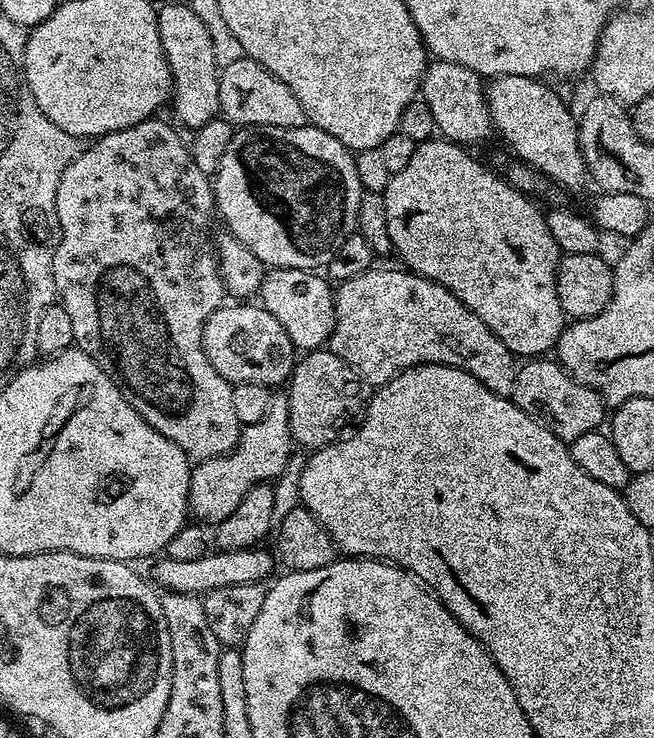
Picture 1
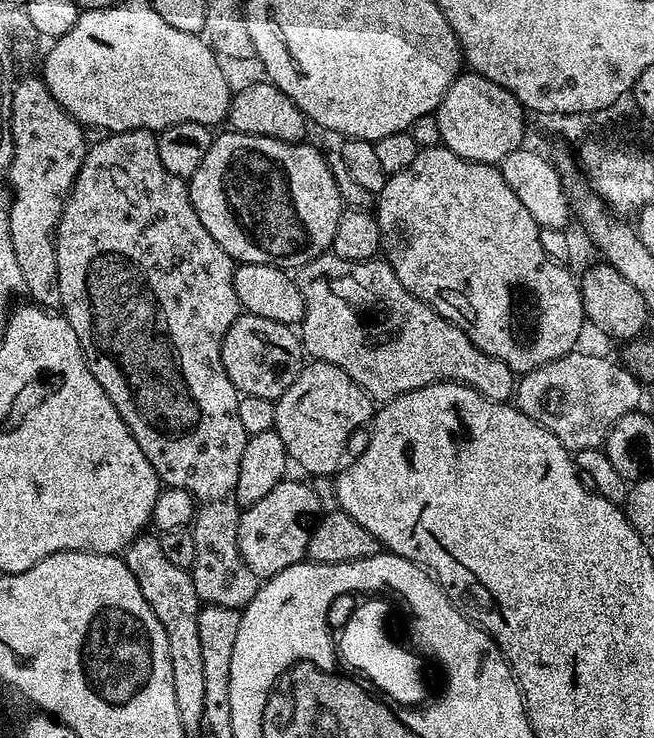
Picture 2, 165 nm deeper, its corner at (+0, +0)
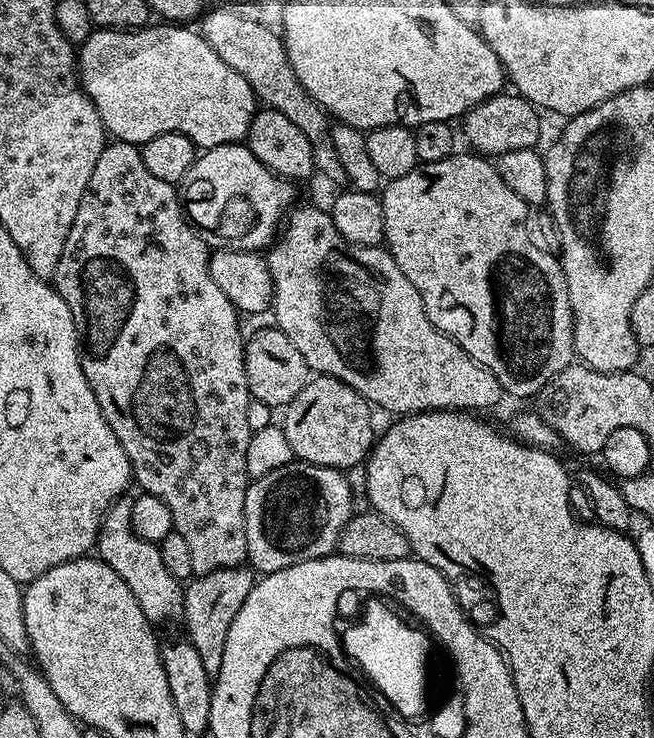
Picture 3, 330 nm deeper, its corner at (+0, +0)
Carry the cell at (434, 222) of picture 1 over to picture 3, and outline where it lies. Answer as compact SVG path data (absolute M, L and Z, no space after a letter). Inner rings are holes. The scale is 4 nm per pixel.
M453 154L429 164L421 162L414 170L410 170L410 174L402 174L402 178L394 178L383 185L380 201L382 202L382 218L386 218L384 244L386 251L394 258L394 262L398 262L398 270L402 270L402 274L410 278L414 290L418 290L426 306L426 314L430 322L434 322L434 326L438 326L438 330L445 332L451 340L458 342L458 346L462 346L462 350L466 350L466 354L474 357L483 368L490 370L494 378L498 378L498 382L504 387L509 397L512 395L532 398L542 390L542 386L546 386L546 382L550 382L550 378L554 378L554 374L567 368L574 360L572 311L564 268L553 253L551 256L546 249L539 248L532 241L527 224L529 205L524 204L522 198L518 198L518 194L514 194L514 190L506 186L506 182L502 182L495 163L479 154L467 155Z

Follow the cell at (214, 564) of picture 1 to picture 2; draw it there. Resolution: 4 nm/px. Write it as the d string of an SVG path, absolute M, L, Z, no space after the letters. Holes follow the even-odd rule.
M286 478L266 498L247 505L238 522L238 550L261 582L307 557L312 529L321 515L320 496L308 484Z

